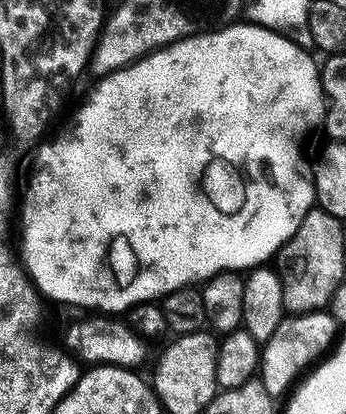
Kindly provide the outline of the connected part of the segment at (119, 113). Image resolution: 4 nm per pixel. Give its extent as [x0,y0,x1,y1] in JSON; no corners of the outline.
[20,20,328,316]

